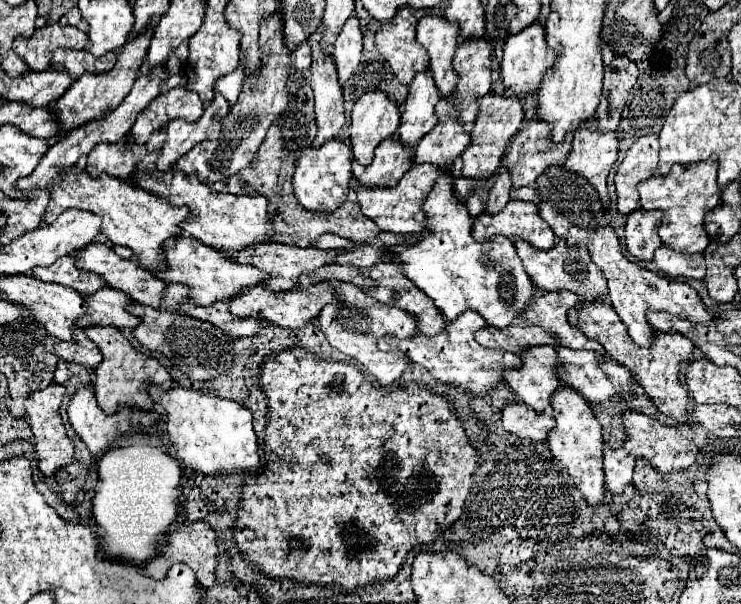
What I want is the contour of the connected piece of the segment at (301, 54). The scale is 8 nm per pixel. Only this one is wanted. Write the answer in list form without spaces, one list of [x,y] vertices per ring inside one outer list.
[[[307,41],[299,45],[299,49],[293,53],[293,65],[299,69],[309,69],[311,67],[311,47]]]

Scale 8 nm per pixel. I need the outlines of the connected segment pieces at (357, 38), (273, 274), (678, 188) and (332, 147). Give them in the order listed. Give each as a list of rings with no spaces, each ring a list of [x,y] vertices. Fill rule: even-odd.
[[[353,15],[347,19],[343,31],[335,41],[335,63],[339,71],[339,83],[345,85],[349,77],[357,71],[363,51],[362,33],[359,31],[359,19]]]
[[[261,243],[261,245],[251,245],[251,249],[241,249],[241,253],[227,255],[227,257],[237,263],[255,265],[257,269],[261,269],[261,263],[269,263],[269,271],[267,271],[269,281],[265,281],[265,287],[269,287],[271,291],[289,291],[289,289],[297,287],[299,273],[313,271],[313,269],[319,269],[321,265],[331,263],[335,257],[335,251],[323,251],[317,247],[301,249],[297,245],[281,245],[281,243]]]
[[[711,157],[699,165],[673,165],[669,175],[653,175],[641,185],[637,185],[643,209],[661,209],[663,221],[659,227],[659,237],[665,245],[683,253],[703,253],[709,245],[709,235],[703,227],[703,217],[711,211],[719,197],[721,187],[717,185],[717,157]]]
[[[333,139],[319,147],[307,149],[297,159],[295,173],[293,173],[293,193],[307,211],[333,211],[343,201],[347,201],[351,177],[353,177],[351,175],[351,149],[345,143]]]

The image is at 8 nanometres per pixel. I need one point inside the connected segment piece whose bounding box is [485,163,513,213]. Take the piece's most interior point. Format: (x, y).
(499, 196)

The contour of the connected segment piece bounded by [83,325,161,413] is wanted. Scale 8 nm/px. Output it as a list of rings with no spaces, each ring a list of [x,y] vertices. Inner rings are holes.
[[[93,325],[93,327],[85,327],[83,329],[85,335],[101,349],[103,353],[103,361],[101,365],[97,365],[95,369],[95,397],[99,401],[99,407],[107,413],[115,413],[121,405],[129,405],[129,407],[139,407],[139,409],[153,409],[153,399],[147,393],[149,383],[153,381],[153,375],[157,371],[157,367],[161,367],[161,363],[153,357],[147,357],[145,353],[137,351],[127,337],[113,325]]]

